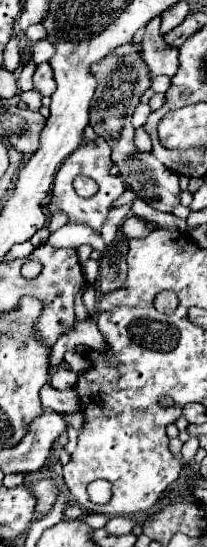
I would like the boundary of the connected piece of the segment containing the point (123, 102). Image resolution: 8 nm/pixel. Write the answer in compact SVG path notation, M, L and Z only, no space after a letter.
M127 42L127 46L119 46L115 54L107 54L103 62L97 62L91 66L91 74L97 78L97 90L95 98L91 98L91 118L89 124L93 130L107 140L111 146L111 160L119 170L119 176L133 188L133 192L143 198L151 208L159 212L171 212L175 206L179 206L179 176L163 166L153 154L143 154L133 144L135 128L131 126L131 116L135 106L139 104L143 92L151 86L151 72L141 58L141 44Z

